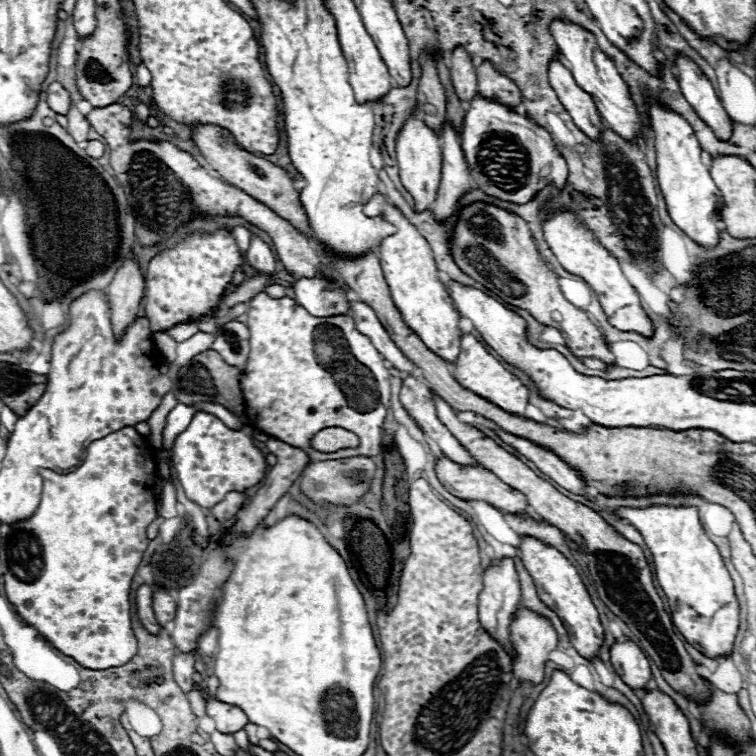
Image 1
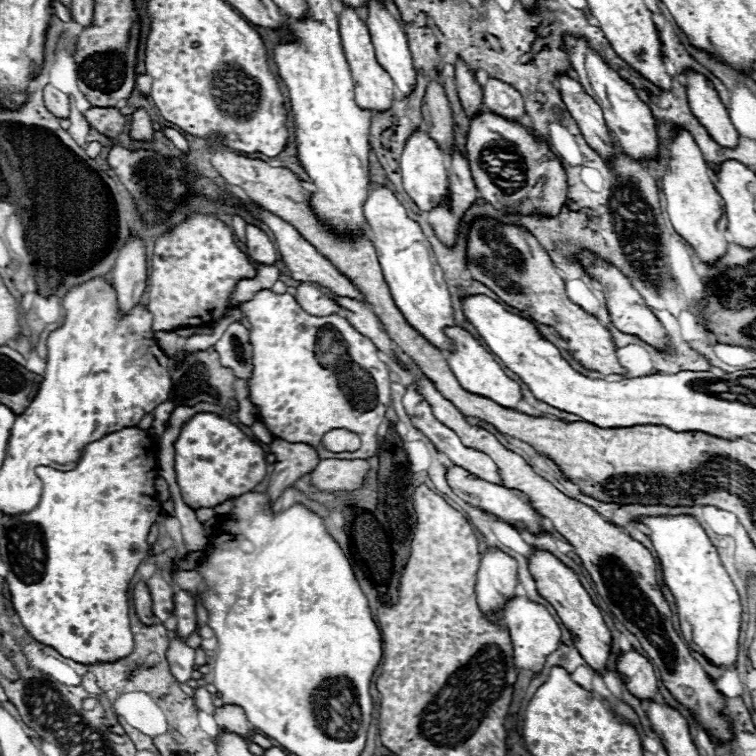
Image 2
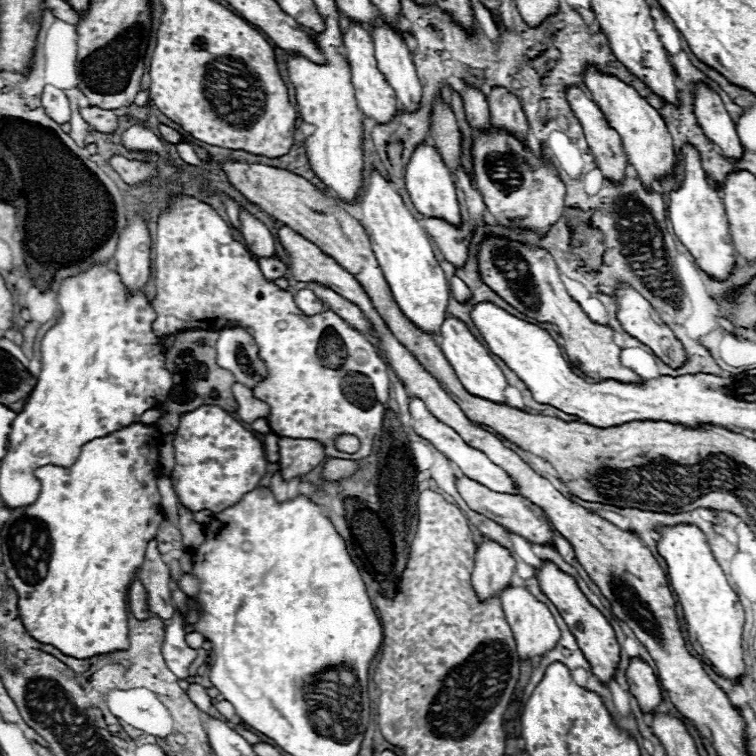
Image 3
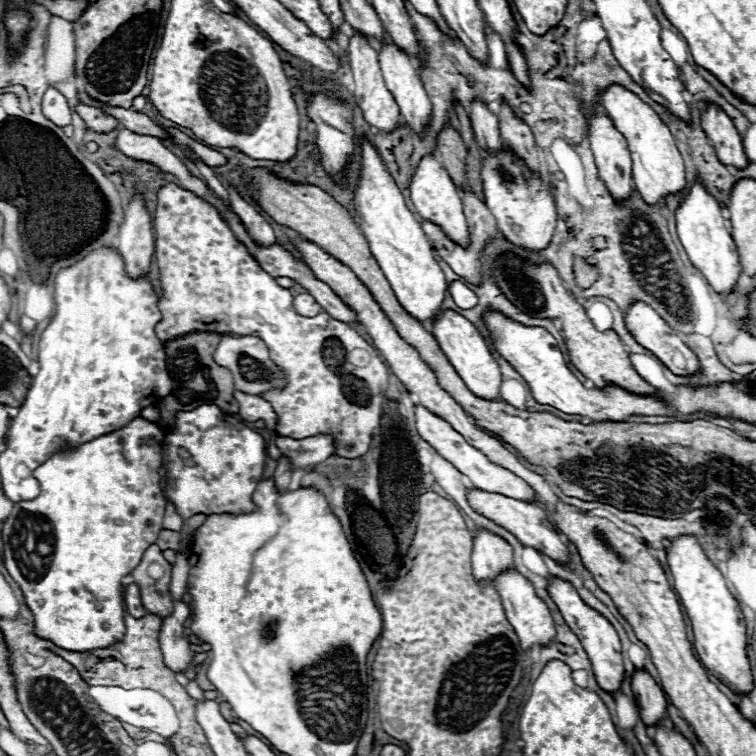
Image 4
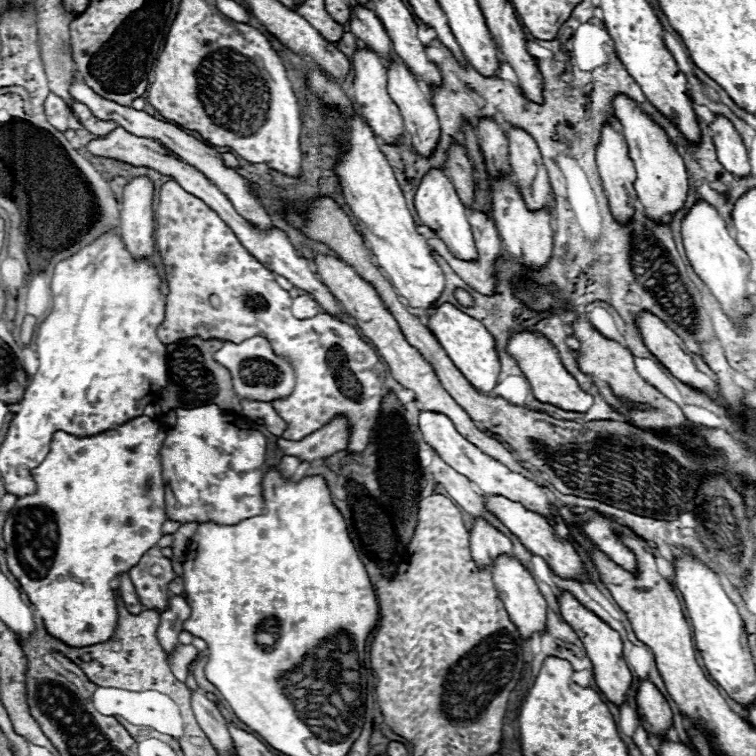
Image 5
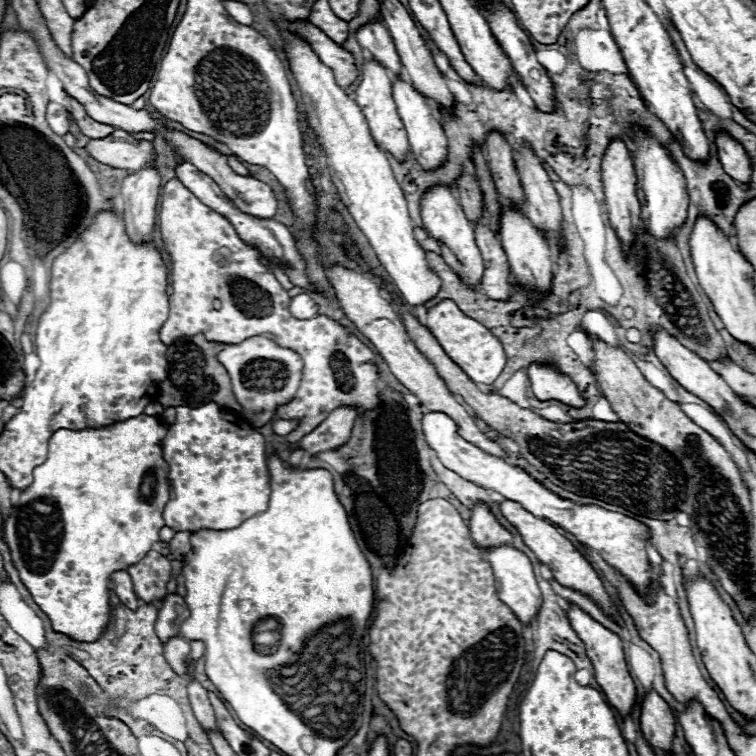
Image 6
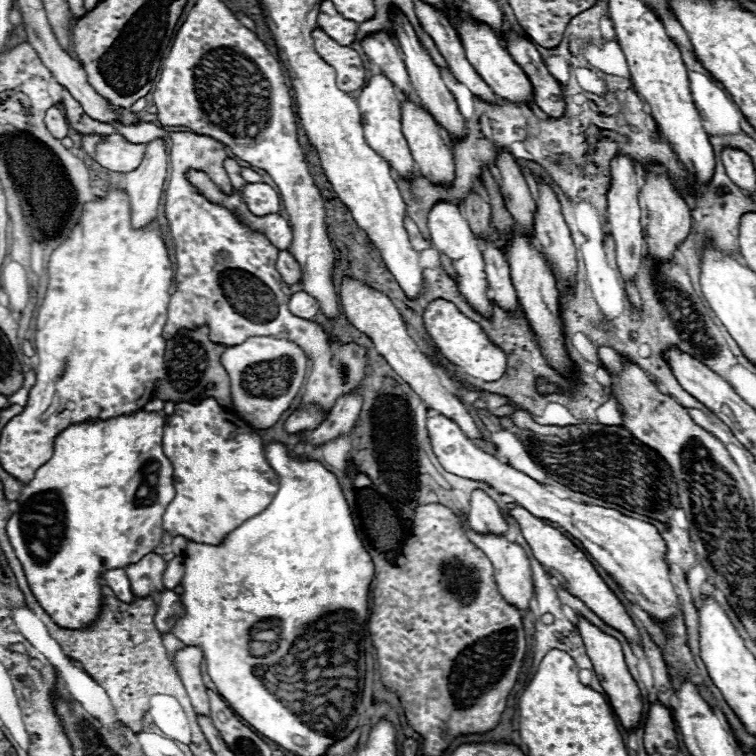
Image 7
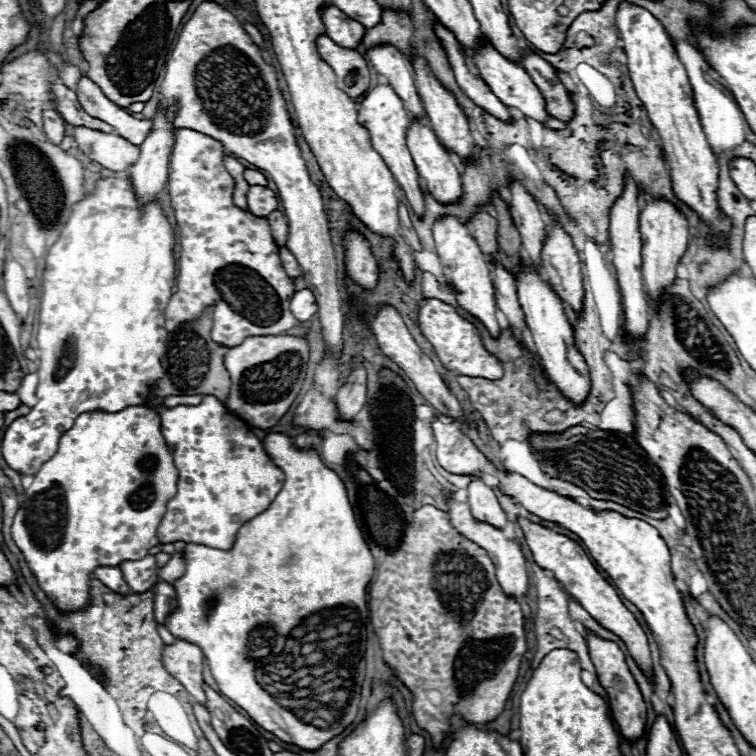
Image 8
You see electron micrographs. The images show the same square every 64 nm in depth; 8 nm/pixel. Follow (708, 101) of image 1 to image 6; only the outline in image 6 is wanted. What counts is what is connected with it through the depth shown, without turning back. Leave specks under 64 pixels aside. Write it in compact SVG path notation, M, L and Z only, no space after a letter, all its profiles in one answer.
M720 130L716 134L716 150L718 150L718 160L722 162L722 168L730 178L748 184L752 180L752 162L750 156L746 154L744 146L734 140L728 132Z

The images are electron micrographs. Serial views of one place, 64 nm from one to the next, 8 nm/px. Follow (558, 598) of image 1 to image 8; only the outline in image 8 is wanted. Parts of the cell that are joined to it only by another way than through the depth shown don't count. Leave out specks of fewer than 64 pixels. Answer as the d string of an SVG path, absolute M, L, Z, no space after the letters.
M586 630L586 644L588 644L588 650L590 650L590 658L592 658L592 664L596 668L598 680L608 694L610 714L612 714L614 722L618 724L620 734L628 740L638 740L644 734L644 728L646 728L646 704L644 704L644 698L638 690L638 684L634 682L634 676L630 674L630 670L626 666L624 652L620 650L620 646L616 642L604 640L590 630Z

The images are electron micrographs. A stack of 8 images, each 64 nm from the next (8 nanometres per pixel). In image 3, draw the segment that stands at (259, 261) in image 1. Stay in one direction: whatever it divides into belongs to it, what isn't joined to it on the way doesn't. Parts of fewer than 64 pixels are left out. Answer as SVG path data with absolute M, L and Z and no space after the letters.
M240 210L240 220L242 220L242 236L246 240L244 246L256 258L270 258L270 254L276 254L272 232L262 222L258 222L246 210Z

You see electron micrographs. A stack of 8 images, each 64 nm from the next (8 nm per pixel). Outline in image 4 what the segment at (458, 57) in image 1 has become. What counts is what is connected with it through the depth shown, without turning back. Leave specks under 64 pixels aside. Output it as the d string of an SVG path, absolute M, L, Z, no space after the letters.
M474 98L470 102L468 114L470 114L470 122L472 122L476 144L482 150L486 150L486 148L498 150L502 146L502 138L500 138L500 132L498 132L498 120L488 110L488 106L480 98Z

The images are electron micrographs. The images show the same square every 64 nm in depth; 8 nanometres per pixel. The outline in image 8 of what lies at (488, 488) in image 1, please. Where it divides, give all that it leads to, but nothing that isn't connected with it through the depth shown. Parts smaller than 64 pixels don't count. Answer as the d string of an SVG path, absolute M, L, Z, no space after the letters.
M518 516L518 524L520 528L524 530L524 536L526 536L526 544L530 546L532 550L532 556L536 560L538 566L550 570L554 574L554 578L566 588L566 592L570 596L574 596L584 608L588 614L592 614L592 618L596 618L604 628L612 630L614 634L618 634L632 658L638 662L640 670L646 674L646 676L652 676L652 660L650 660L650 648L648 648L648 640L646 640L646 634L640 626L640 622L634 618L634 614L622 604L620 596L616 594L616 590L602 578L602 574L596 570L596 566L592 564L590 556L584 552L584 548L580 544L576 544L574 540L570 540L568 536L564 534L558 534L558 532L552 532L550 528L544 528L536 522L530 522L528 518L524 516Z

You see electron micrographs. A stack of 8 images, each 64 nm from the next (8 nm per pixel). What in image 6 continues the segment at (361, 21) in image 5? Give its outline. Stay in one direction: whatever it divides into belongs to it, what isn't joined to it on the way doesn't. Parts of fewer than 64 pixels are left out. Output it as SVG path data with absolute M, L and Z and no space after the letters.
M366 22L356 30L358 44L368 50L380 64L384 64L394 76L400 74L400 58L396 52L396 46L390 38L390 32L382 22Z

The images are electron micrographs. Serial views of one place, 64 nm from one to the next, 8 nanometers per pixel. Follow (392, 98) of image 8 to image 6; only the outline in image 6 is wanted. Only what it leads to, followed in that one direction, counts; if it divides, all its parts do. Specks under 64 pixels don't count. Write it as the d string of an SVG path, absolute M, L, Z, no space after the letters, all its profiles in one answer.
M368 58L362 62L360 66L360 84L358 88L354 90L356 94L356 102L368 122L368 128L370 128L370 134L372 138L376 140L376 144L384 150L384 152L390 152L394 154L398 160L406 158L406 152L410 150L408 146L408 138L406 138L406 130L404 130L404 124L398 116L398 110L396 110L396 104L392 100L392 78L388 76L388 70L386 66L382 66L380 62Z

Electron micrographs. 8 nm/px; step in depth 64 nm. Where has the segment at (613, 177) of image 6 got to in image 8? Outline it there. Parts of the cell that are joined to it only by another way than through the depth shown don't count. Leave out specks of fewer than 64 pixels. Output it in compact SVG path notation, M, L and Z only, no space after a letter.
M626 174L626 190L622 190L622 196L614 200L614 206L610 208L610 244L612 244L612 264L616 268L618 276L618 286L622 294L622 306L624 306L624 316L626 316L626 328L634 336L642 336L648 328L648 304L646 304L646 294L642 286L642 276L640 276L640 266L642 266L642 238L640 238L640 228L638 228L638 190L636 182L630 174Z

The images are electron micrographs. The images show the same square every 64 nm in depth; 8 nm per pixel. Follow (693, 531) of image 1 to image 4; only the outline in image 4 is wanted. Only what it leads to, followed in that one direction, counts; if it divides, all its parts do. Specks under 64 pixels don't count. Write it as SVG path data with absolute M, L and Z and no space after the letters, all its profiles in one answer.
M692 534L670 540L666 558L672 574L672 586L692 626L692 644L700 662L728 688L748 694L754 686L750 662L746 656L746 622L738 600L732 596L724 582L722 572L712 564L712 560L706 556L704 548Z

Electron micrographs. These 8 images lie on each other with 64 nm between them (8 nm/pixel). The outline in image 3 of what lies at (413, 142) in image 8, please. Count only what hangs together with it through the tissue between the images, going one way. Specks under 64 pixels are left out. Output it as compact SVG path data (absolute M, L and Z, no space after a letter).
M376 16L372 38L378 68L394 88L398 104L404 106L406 110L416 110L422 86L416 74L412 52L408 50L404 38L394 28L390 28L390 24L386 24L380 16Z

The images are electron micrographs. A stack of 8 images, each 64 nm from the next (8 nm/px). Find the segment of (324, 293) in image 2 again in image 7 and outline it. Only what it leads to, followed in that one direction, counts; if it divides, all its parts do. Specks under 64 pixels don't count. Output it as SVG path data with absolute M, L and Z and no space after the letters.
M296 292L296 294L292 294L292 298L290 298L290 302L288 302L288 308L290 308L290 312L292 312L294 316L306 318L306 320L314 318L314 316L318 314L318 310L320 310L316 298L312 298L312 296L306 294L306 292Z

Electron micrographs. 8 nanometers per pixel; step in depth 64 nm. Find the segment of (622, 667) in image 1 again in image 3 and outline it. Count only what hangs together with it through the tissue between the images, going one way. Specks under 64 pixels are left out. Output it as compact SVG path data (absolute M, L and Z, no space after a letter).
M630 658L626 668L626 682L630 686L630 694L638 700L642 712L654 712L662 700L662 692L654 670L642 658Z

